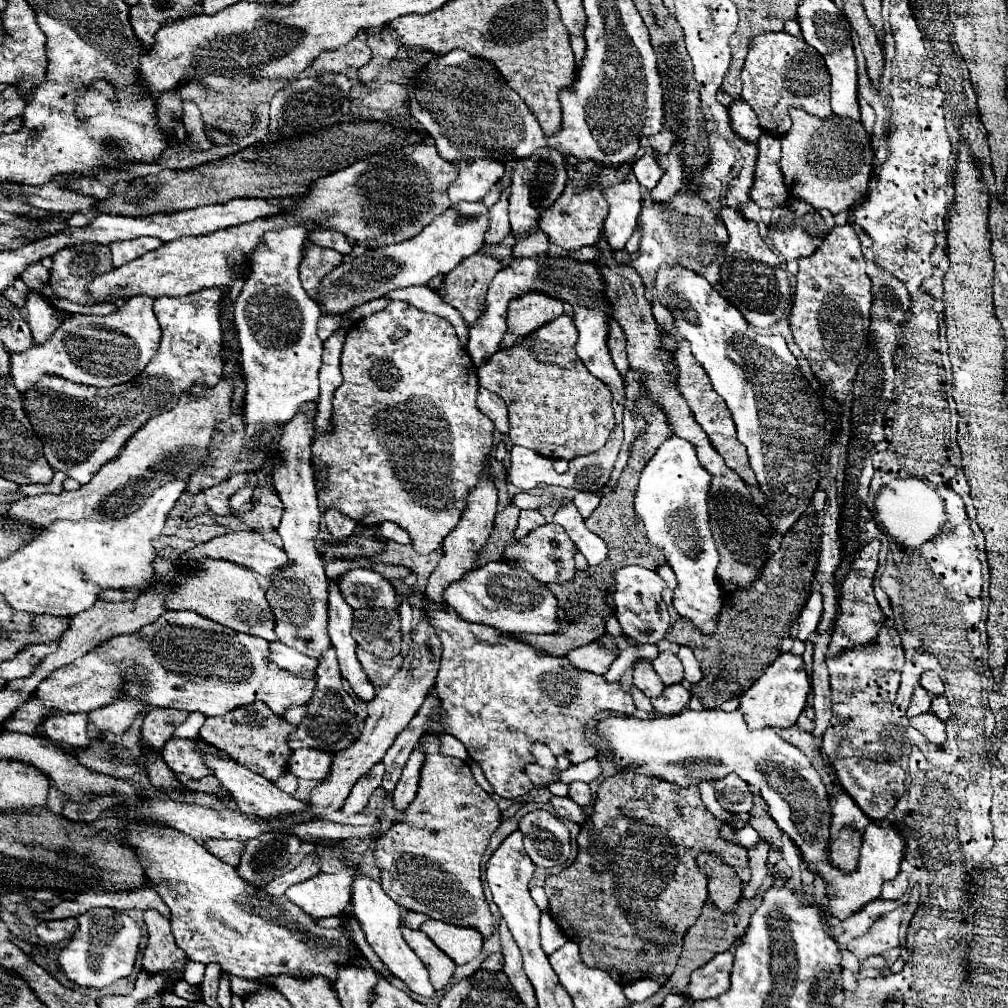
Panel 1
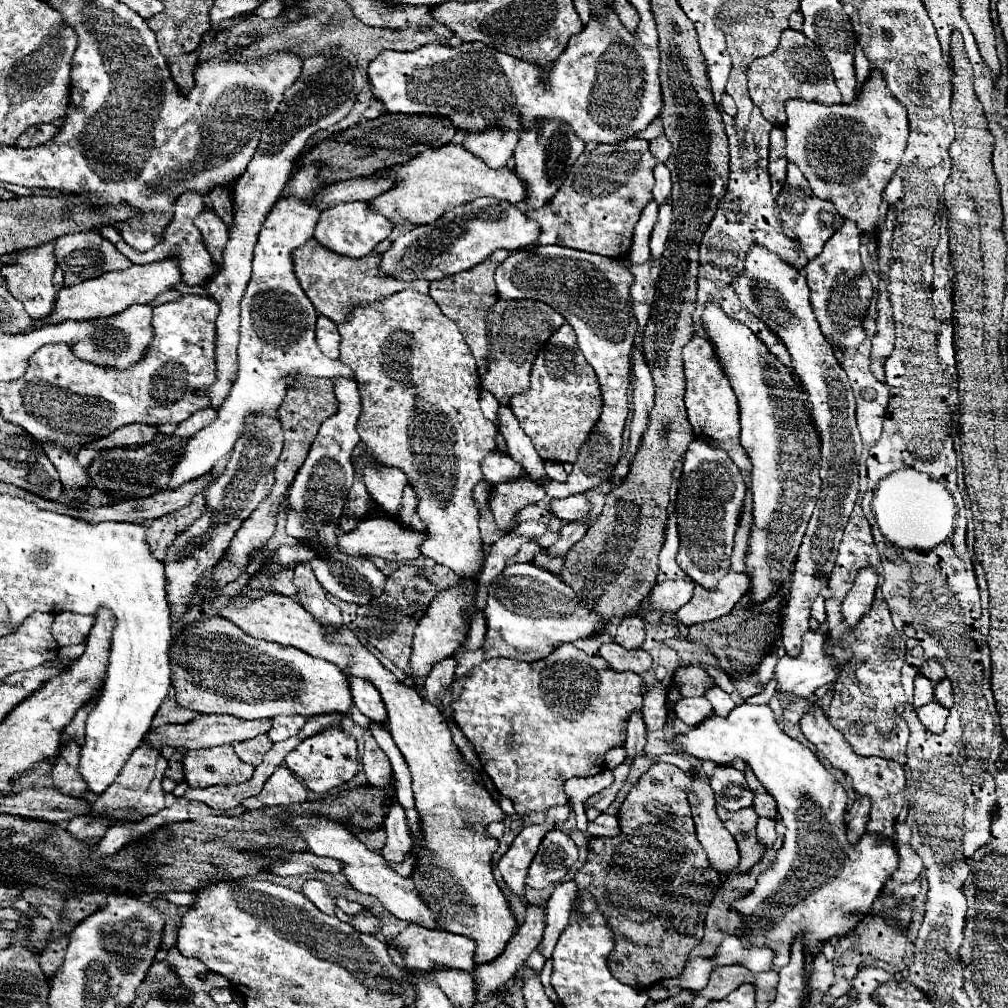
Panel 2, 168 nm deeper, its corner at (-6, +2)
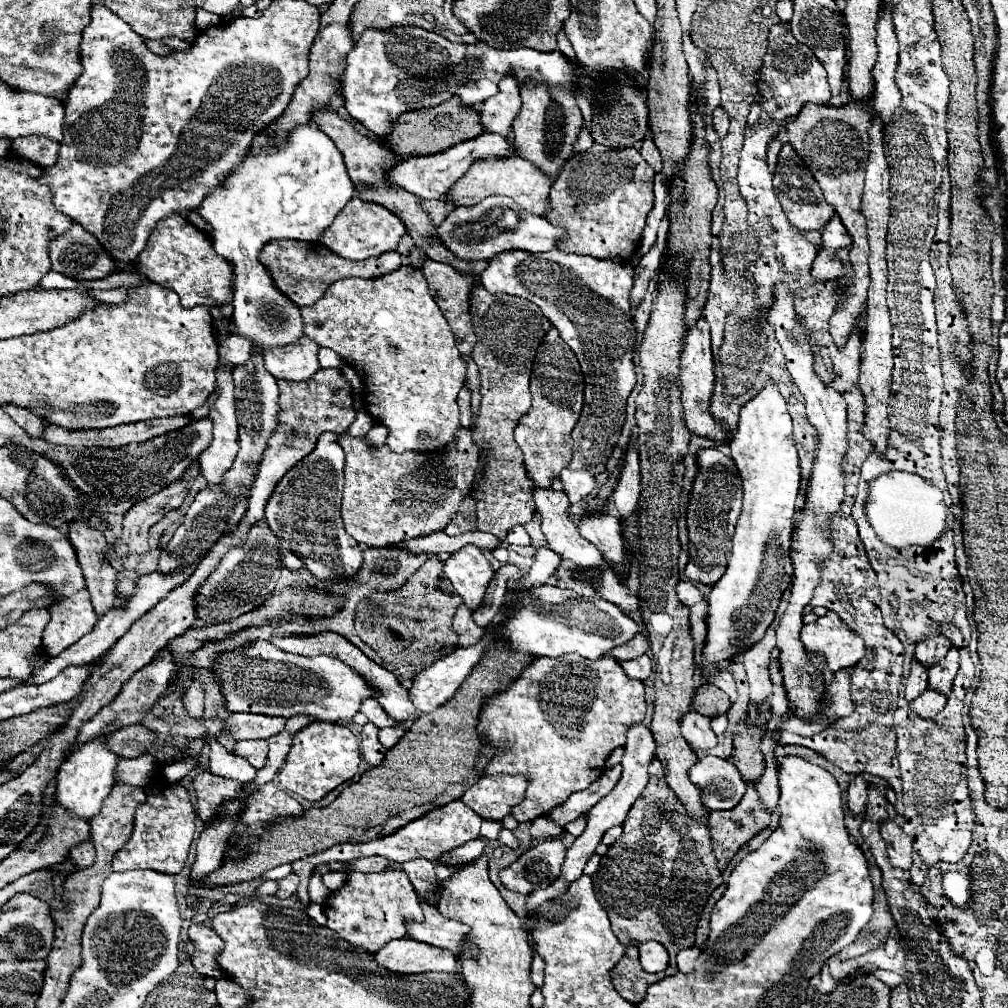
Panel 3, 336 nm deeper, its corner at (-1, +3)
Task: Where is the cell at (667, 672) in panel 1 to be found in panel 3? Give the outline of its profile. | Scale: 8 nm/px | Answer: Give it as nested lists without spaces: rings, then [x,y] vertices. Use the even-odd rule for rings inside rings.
[[[700,684],[692,696],[692,710],[698,710],[704,716],[716,716],[716,714],[724,714],[730,708],[730,700],[726,696],[726,692],[722,692],[720,688],[716,688],[714,684]]]

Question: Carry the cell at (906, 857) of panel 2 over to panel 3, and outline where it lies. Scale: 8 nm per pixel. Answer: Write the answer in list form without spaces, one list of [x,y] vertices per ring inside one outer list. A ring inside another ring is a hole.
[[[886,820],[886,824],[882,824],[882,838],[886,842],[892,866],[900,868],[900,870],[910,870],[912,838],[908,834],[904,834],[904,830],[894,820]]]

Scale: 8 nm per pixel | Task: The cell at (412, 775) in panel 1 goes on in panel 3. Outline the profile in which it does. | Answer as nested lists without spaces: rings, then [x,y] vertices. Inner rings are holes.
[[[388,868],[380,874],[350,872],[344,888],[328,896],[324,912],[328,916],[328,928],[338,932],[350,944],[366,948],[372,954],[388,940],[406,938],[406,920],[422,920],[418,896],[402,868]]]

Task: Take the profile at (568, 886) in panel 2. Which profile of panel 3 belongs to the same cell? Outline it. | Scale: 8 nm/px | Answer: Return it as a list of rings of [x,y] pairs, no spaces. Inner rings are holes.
[[[534,952],[534,962],[532,962],[532,982],[536,986],[542,986],[542,980],[544,980],[544,958]]]

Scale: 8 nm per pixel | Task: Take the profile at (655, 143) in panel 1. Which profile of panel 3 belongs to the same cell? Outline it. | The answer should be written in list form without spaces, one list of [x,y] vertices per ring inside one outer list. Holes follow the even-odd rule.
[[[646,138],[644,142],[642,142],[642,148],[640,148],[640,154],[642,154],[642,158],[656,170],[656,172],[660,172],[662,170],[662,158],[660,158],[660,150],[656,148],[656,144],[654,144],[654,140],[652,138]]]

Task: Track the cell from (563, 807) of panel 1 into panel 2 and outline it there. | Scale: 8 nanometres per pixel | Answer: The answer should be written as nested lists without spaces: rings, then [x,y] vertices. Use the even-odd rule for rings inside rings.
[[[601,813],[593,823],[589,823],[589,833],[595,837],[615,837],[621,833],[619,821],[615,815]]]

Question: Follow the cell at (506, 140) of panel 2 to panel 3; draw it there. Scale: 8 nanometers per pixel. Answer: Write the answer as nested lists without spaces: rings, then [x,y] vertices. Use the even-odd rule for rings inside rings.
[[[510,76],[502,78],[500,92],[490,100],[486,100],[478,112],[484,132],[496,132],[506,138],[512,132],[512,126],[520,108],[522,104],[520,104],[518,84]]]

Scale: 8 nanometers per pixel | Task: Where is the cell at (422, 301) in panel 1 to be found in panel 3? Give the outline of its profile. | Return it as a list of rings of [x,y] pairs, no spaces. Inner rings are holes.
[[[272,240],[262,250],[260,260],[262,260],[262,264],[266,264],[266,268],[270,268],[278,288],[290,300],[294,300],[300,308],[318,302],[322,298],[322,294],[326,292],[326,288],[332,286],[336,280],[342,280],[342,278],[376,278],[376,276],[384,276],[384,274],[398,270],[402,264],[402,256],[394,250],[382,252],[380,256],[372,256],[372,258],[366,258],[362,262],[354,262],[354,260],[346,260],[346,258],[330,252],[320,242],[298,242],[298,240],[296,242],[294,240]]]

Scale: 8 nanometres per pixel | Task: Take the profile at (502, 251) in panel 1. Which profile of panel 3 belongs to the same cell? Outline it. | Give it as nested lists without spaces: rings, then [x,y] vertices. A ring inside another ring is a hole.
[[[594,144],[592,148],[574,154],[564,164],[558,178],[554,180],[550,196],[548,196],[546,220],[554,226],[560,226],[566,232],[566,240],[562,240],[556,248],[562,252],[582,254],[582,256],[592,256],[592,258],[604,258],[604,260],[612,258],[618,262],[630,262],[640,244],[640,234],[642,234],[646,216],[652,210],[654,174],[656,174],[654,168],[646,164],[646,160],[640,156],[636,148],[616,150],[612,146]]]

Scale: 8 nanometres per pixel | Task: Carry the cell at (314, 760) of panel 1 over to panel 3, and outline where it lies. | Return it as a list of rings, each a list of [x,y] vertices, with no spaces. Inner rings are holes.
[[[310,722],[298,734],[294,734],[292,748],[278,774],[278,780],[286,790],[314,802],[326,796],[336,786],[340,786],[342,782],[350,780],[358,772],[358,766],[360,766],[358,738],[350,732],[350,728],[340,724]]]

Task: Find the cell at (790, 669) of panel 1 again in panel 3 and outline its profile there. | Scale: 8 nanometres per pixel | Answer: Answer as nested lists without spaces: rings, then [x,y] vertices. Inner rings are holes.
[[[826,612],[816,622],[804,624],[800,638],[812,654],[824,656],[830,672],[856,666],[866,652],[862,638],[854,636],[834,612]]]

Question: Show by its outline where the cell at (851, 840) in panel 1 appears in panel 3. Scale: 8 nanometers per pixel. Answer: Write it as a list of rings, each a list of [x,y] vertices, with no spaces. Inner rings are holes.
[[[862,774],[856,776],[850,782],[850,788],[848,788],[848,808],[850,808],[852,816],[858,816],[858,814],[864,812],[864,806],[866,806],[866,800],[868,800],[866,786],[868,786],[868,782],[862,778]]]

